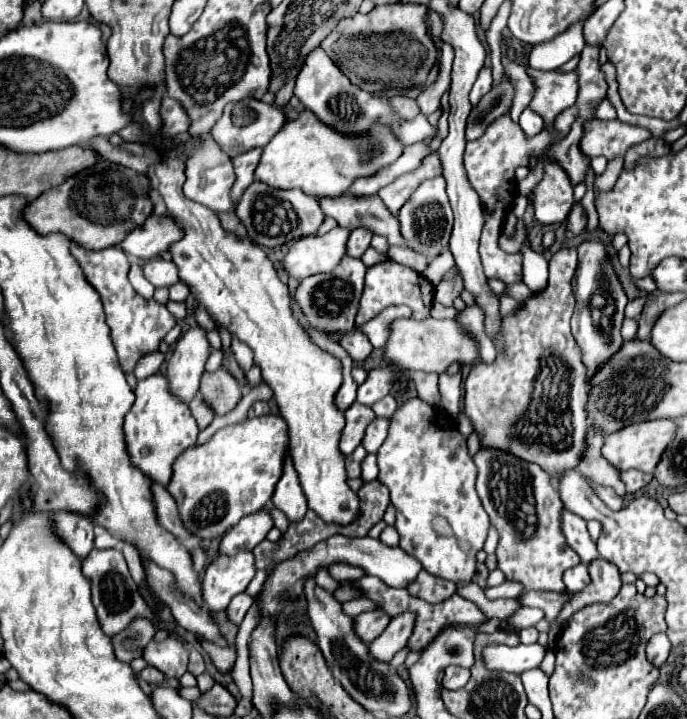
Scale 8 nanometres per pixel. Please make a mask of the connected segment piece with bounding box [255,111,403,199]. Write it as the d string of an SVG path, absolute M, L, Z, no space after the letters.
M303 111L297 119L287 121L265 145L255 169L255 181L273 189L301 189L305 195L319 199L339 197L353 179L377 173L381 167L393 163L401 151L403 145L393 139L389 127L385 125L373 125L371 131L361 137L337 135L337 131L329 131L329 127L321 125L311 111Z

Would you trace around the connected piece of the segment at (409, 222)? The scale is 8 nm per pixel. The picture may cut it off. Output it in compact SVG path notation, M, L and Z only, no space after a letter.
M435 177L435 179L423 181L415 189L415 193L405 201L405 205L399 209L397 219L399 219L401 235L405 239L407 249L413 249L413 251L425 255L427 261L431 261L441 251L445 251L449 247L449 237L451 237L451 229L453 229L453 211L451 211L447 193L445 193L445 179Z

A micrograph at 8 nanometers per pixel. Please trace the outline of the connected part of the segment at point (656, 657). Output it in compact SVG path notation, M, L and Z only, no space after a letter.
M657 633L651 637L649 647L647 647L647 657L655 667L661 667L667 661L669 651L671 651L671 641L665 633Z

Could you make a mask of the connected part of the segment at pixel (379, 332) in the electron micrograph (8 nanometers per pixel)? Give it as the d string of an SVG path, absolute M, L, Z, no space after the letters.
M395 305L389 309L383 309L375 319L371 319L367 325L359 327L359 331L365 331L365 335L369 337L371 345L381 349L385 347L385 339L387 339L387 331L389 331L389 323L397 317L411 317L411 309L405 305Z

